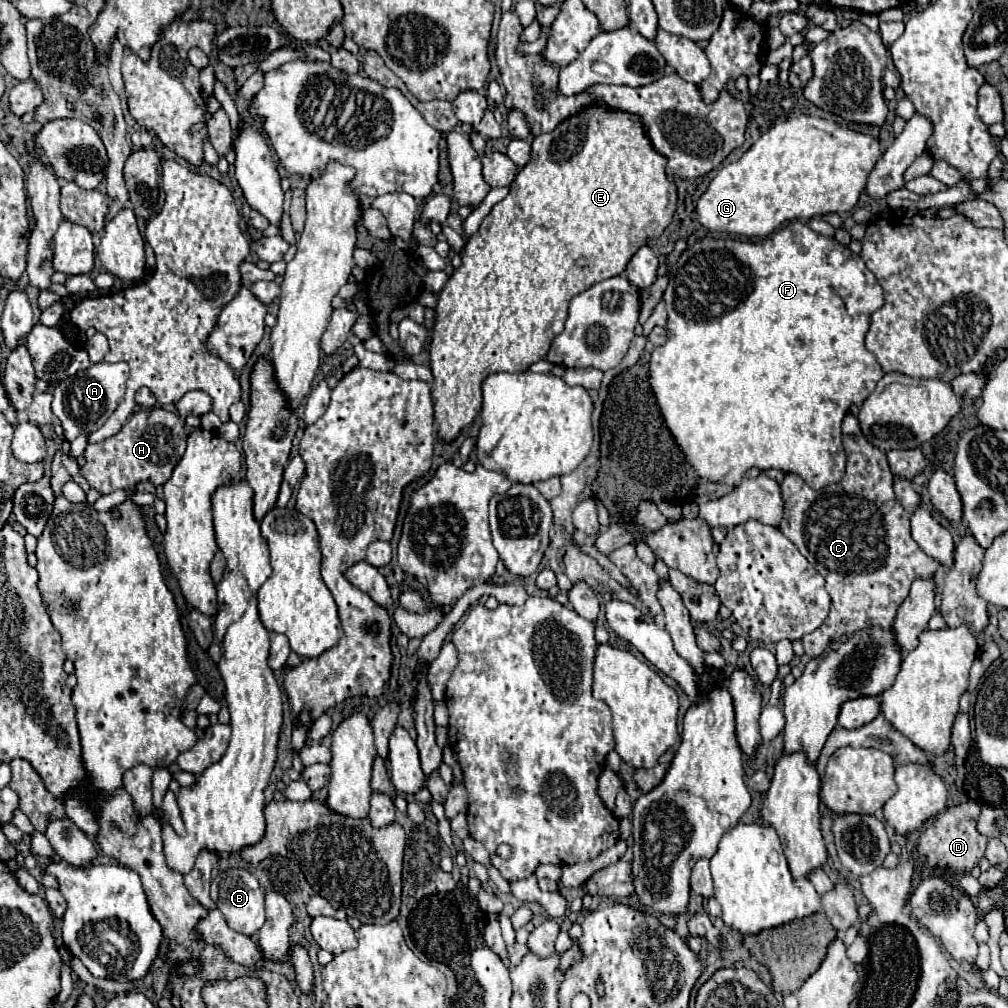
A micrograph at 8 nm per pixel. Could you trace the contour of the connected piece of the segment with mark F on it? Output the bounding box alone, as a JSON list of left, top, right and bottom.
[648,220,884,490]

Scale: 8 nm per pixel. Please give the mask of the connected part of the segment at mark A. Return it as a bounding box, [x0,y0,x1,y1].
[52,362,128,442]

